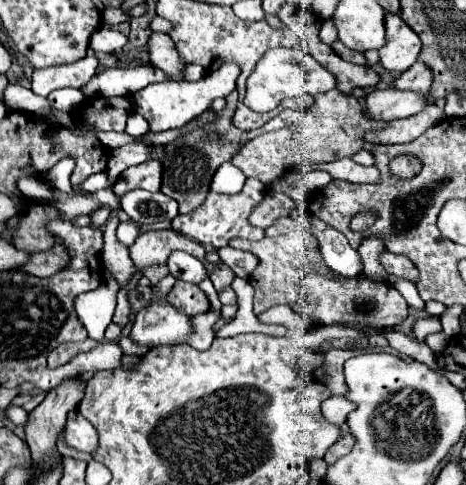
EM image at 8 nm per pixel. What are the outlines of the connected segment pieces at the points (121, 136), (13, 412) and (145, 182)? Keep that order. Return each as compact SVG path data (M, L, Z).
M99 131L97 133L97 139L105 145L105 147L121 147L123 143L131 143L133 141L133 137L129 137L129 135L125 135L125 133L103 133L103 131Z
M7 407L7 417L9 421L13 421L15 425L25 425L27 423L27 411L21 407Z
M149 159L137 167L129 167L129 171L123 171L113 187L115 195L123 195L133 189L147 189L147 191L159 191L161 187L161 163L159 159Z

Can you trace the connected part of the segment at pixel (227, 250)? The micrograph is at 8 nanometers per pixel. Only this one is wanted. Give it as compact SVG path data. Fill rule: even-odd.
M221 247L219 257L225 265L229 265L233 269L233 273L241 279L249 279L249 275L255 271L257 267L257 257L249 251L239 251L233 247Z

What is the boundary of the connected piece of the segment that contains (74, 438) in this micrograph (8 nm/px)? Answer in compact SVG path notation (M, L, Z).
M69 411L67 425L65 425L61 437L65 437L65 441L71 447L79 449L79 451L93 453L97 449L97 431L95 431L95 427L77 411Z

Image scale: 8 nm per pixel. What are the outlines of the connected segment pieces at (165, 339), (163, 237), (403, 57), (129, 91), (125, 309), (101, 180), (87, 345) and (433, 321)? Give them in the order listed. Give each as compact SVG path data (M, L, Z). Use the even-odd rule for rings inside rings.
M167 275L153 291L153 295L159 295L163 299L163 303L151 299L151 305L137 313L131 329L131 337L137 343L151 349L161 345L177 345L183 343L183 339L191 333L191 317L181 315L167 303L167 293L175 285L175 281L177 279L173 279L173 275Z
M159 229L159 231L145 231L141 233L135 243L129 247L129 253L131 253L131 259L135 263L135 269L137 273L133 275L131 283L127 287L123 287L125 291L131 291L139 277L141 277L141 271L145 267L151 267L151 265L163 265L167 261L167 257L173 253L173 251L185 251L185 253L191 253L193 257L197 257L211 273L215 270L216 264L206 260L206 251L199 245L197 241L173 231L173 229Z
M395 13L385 15L385 29L387 29L387 45L379 51L381 65L387 71L403 73L417 61L421 51L421 39Z
M125 67L125 69L107 69L95 75L87 85L81 87L81 93L87 99L95 97L131 97L137 93L141 87L147 87L149 83L165 81L165 73L155 69L155 67Z
M119 289L117 298L118 304L116 305L112 321L119 325L119 327L125 327L129 323L129 315L131 315L128 296L122 289Z
M95 173L95 175L91 175L91 177L87 177L81 185L75 185L73 187L73 191L85 191L85 193L93 193L93 191L99 191L99 189L103 189L105 185L107 185L107 175L105 173Z
M87 339L83 343L63 343L59 347L55 347L51 353L49 353L49 367L59 367L59 365L65 365L69 363L77 353L83 353L83 351L89 351L97 345L97 341L93 339Z
M433 316L418 319L413 326L413 331L419 341L424 341L428 334L442 331L441 321L439 317Z

